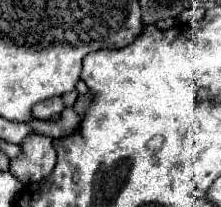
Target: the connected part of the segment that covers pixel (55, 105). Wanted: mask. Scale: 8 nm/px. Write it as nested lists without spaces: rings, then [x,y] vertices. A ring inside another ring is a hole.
[[[52,97],[52,99],[46,99],[46,101],[38,103],[38,105],[34,105],[32,117],[36,117],[36,119],[52,119],[54,115],[58,115],[62,111],[64,111],[62,99],[60,97]]]

